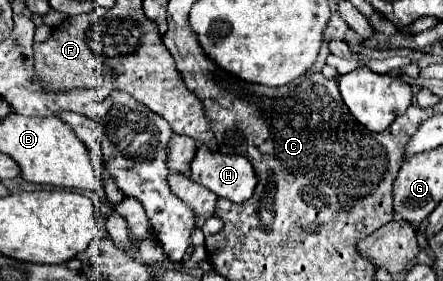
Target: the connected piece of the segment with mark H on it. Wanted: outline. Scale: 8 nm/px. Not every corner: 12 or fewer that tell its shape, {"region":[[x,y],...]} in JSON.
{"region":[[198,147],[190,179],[234,203],[250,199],[242,155]]}

